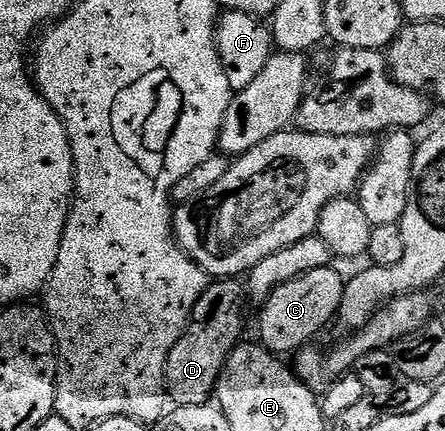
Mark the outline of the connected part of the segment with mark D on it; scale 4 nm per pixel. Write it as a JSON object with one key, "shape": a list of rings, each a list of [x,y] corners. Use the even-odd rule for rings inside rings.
{"shape":[[[219,278],[208,283],[201,298],[197,298],[197,306],[193,306],[187,328],[167,355],[163,379],[172,405],[180,408],[201,406],[214,397],[219,376],[227,365],[227,357],[244,339],[243,323],[247,320],[247,304],[249,297],[242,279]]]}

